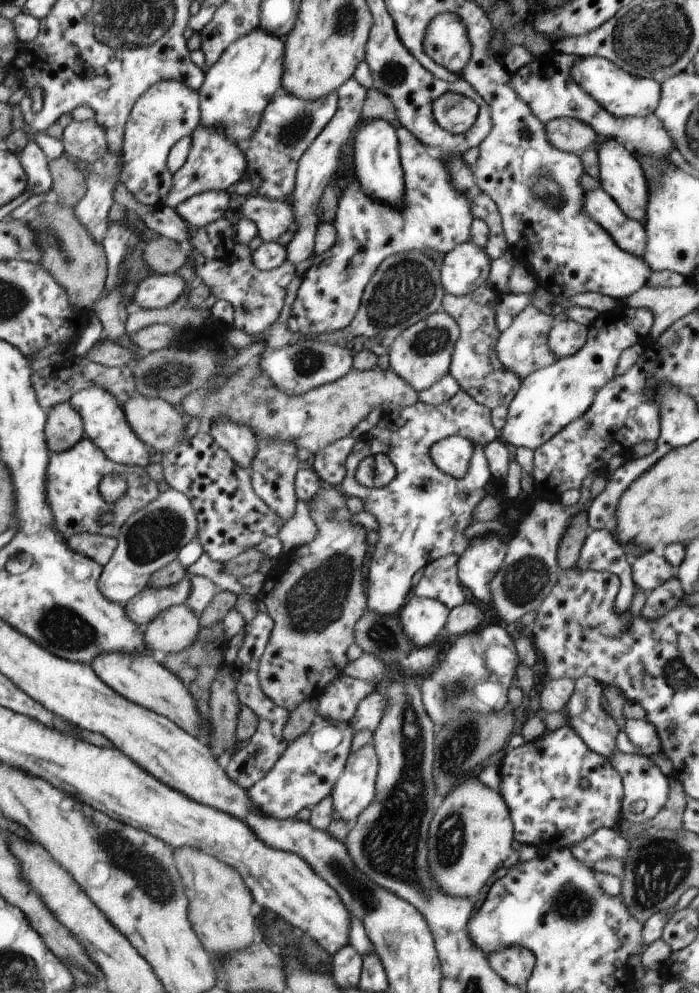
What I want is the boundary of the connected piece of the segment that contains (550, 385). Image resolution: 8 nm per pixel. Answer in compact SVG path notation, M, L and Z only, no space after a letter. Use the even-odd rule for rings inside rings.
M620 303L614 309L599 313L586 326L586 344L570 357L557 359L547 368L537 369L522 378L514 400L507 405L505 424L500 429L501 438L515 447L531 450L545 445L551 437L570 422L581 418L594 402L599 389L615 376L619 354L633 346L642 335L649 334L654 324L654 314L645 308L631 308Z

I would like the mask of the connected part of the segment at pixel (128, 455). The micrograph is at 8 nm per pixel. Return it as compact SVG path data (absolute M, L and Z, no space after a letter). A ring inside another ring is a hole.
M91 386L91 388L80 390L71 397L71 406L79 411L83 417L86 428L86 437L90 438L106 455L115 462L129 465L145 467L151 460L149 446L139 440L138 434L134 431L123 404L115 398L115 394L101 386Z

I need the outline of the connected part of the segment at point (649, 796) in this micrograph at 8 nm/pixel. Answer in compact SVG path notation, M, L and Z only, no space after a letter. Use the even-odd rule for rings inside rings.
M615 750L609 760L621 775L623 786L621 818L631 824L643 824L657 816L666 804L667 792L670 792L670 788L667 788L668 780L665 780L662 771L648 757L639 754L625 754L621 750Z

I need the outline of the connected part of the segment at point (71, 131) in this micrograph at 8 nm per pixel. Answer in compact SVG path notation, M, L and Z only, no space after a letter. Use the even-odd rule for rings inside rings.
M71 120L70 124L63 128L61 141L68 156L79 158L86 164L97 162L103 156L107 156L107 134L105 128L101 128L96 120Z

